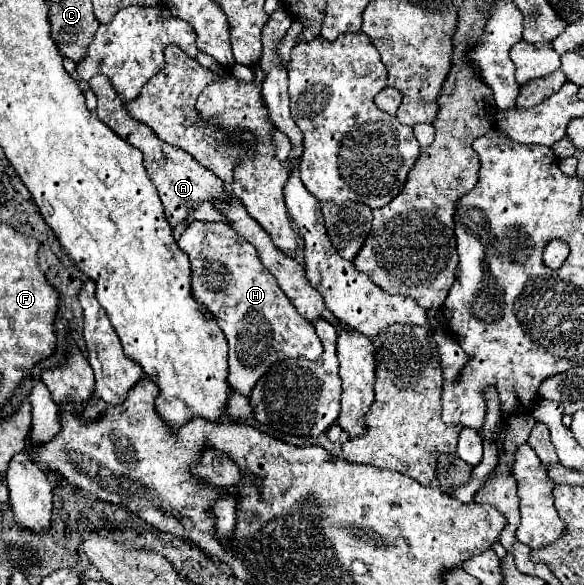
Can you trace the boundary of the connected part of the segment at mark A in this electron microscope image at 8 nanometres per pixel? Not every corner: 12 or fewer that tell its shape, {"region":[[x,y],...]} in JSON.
{"region":[[107,77],[89,85],[97,117],[143,153],[171,227],[227,195],[187,151],[129,117]]}

